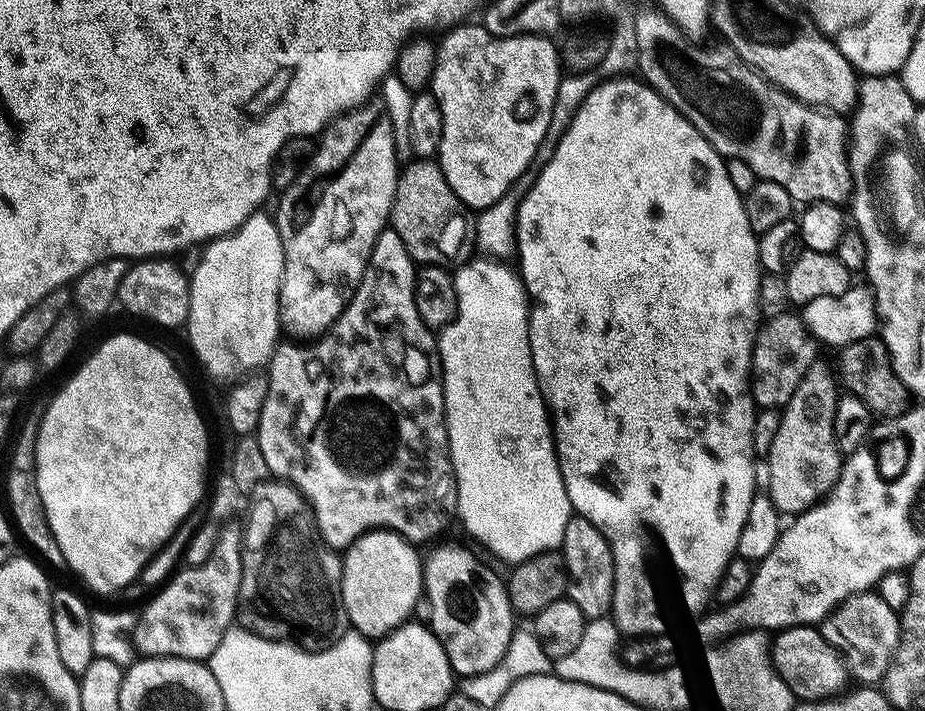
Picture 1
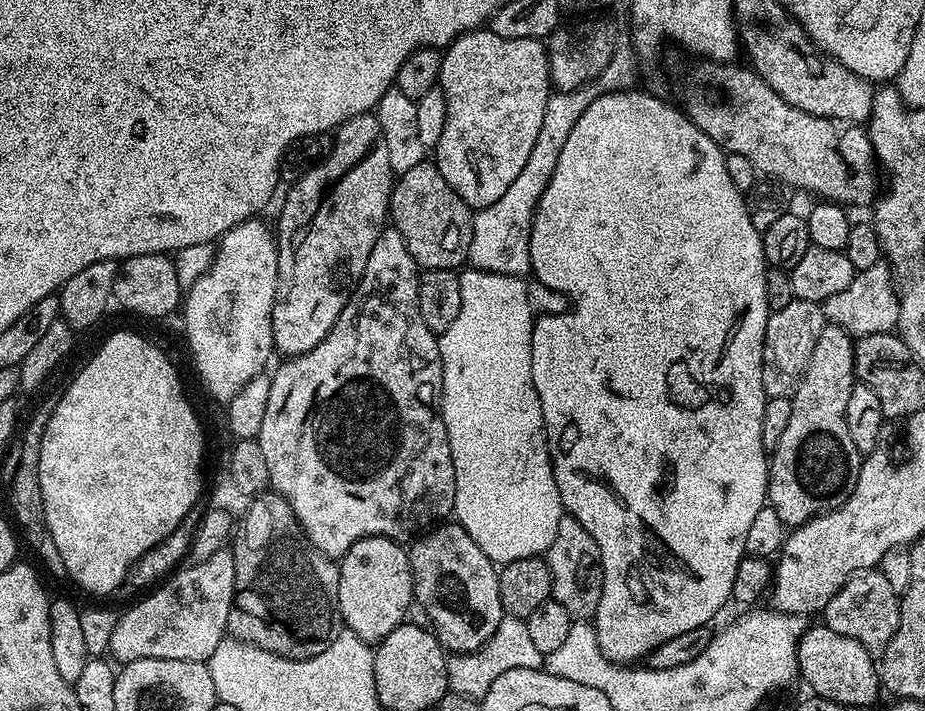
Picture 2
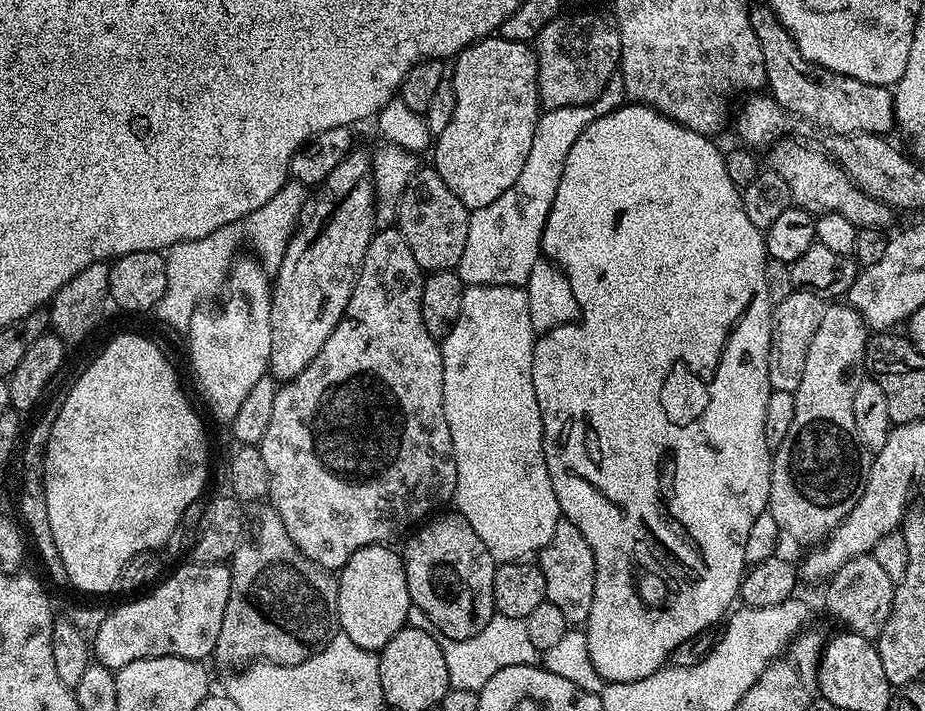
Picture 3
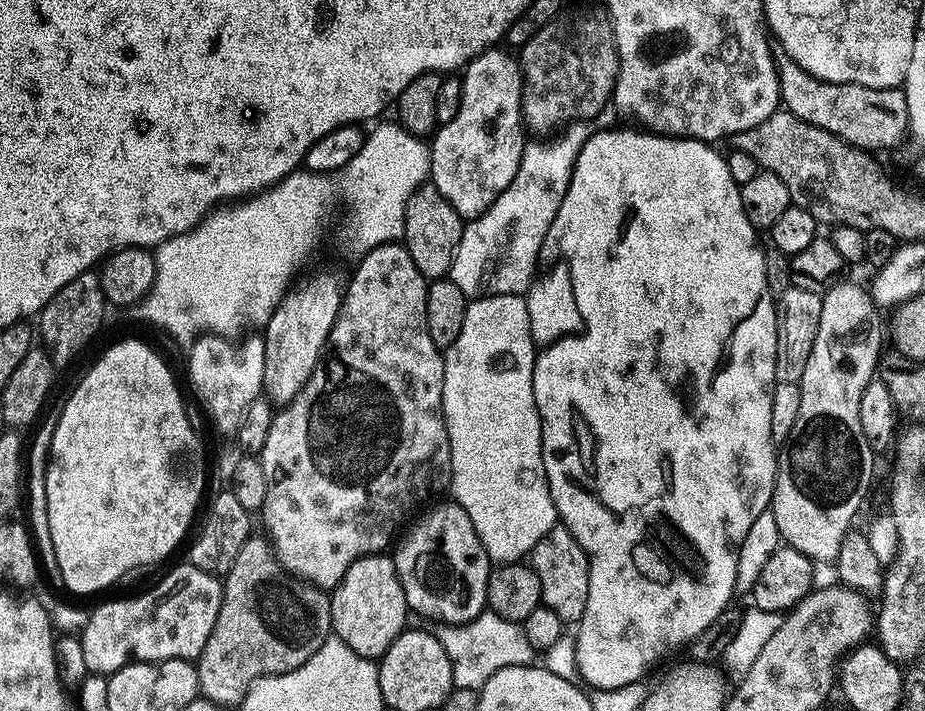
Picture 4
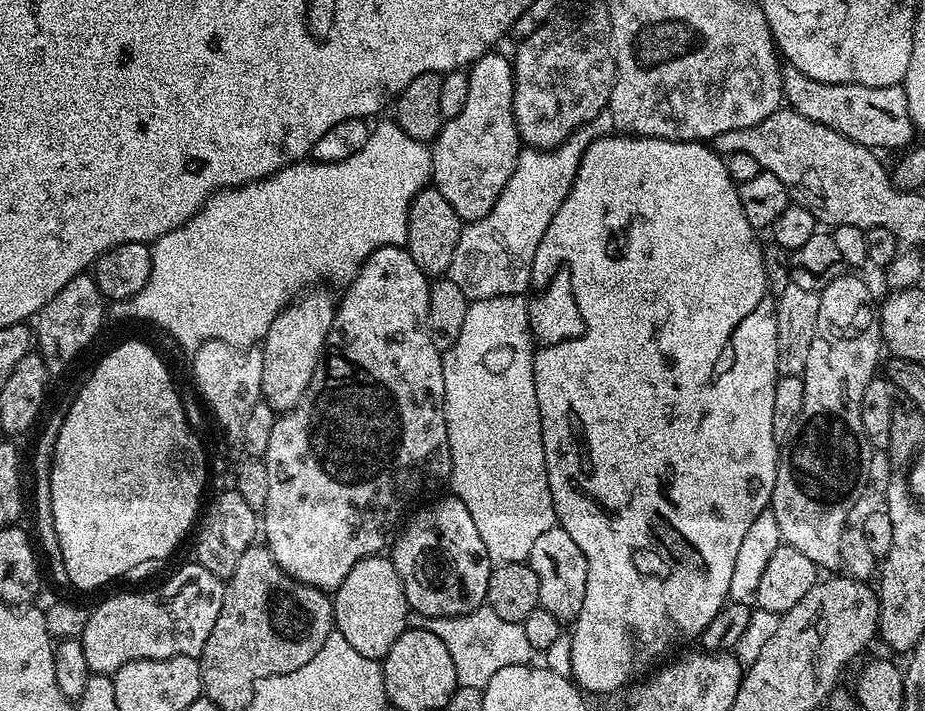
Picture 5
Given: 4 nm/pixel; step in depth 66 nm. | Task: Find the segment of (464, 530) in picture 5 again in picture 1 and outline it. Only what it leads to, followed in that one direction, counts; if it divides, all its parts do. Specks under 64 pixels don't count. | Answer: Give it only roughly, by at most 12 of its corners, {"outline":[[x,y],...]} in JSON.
{"outline":[[460,544],[422,560],[453,673],[487,672],[514,631],[508,590]]}

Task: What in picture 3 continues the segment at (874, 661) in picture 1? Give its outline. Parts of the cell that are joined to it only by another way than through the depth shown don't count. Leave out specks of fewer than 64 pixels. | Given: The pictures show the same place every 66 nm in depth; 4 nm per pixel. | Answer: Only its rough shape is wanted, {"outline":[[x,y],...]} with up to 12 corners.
{"outline":[[871,554],[827,581],[843,627],[880,639],[894,581]]}

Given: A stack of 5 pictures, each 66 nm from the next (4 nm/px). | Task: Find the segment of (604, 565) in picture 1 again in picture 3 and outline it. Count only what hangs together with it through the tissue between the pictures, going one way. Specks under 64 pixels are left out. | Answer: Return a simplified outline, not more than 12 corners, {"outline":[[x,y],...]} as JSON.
{"outline":[[561,518],[540,549],[546,599],[569,626],[594,606],[590,542]]}

